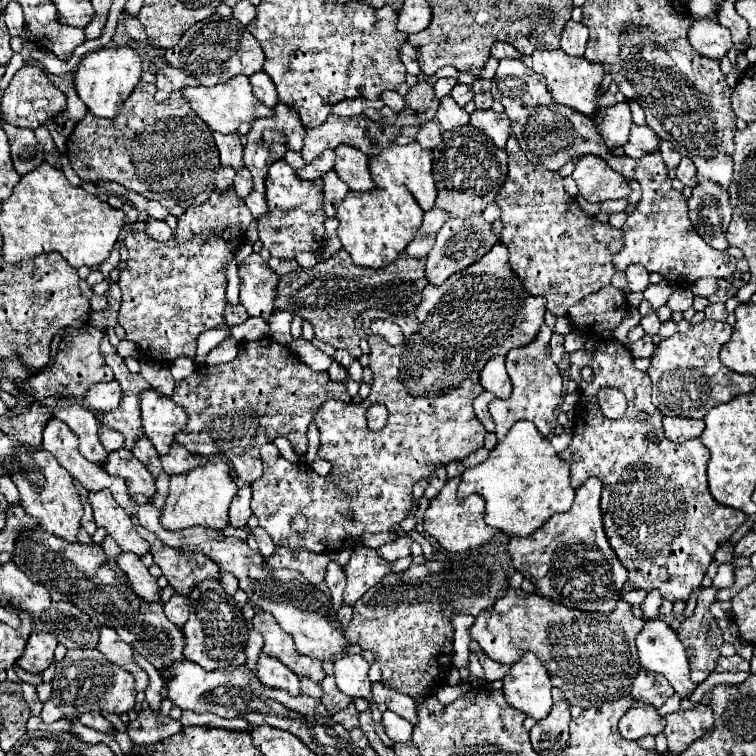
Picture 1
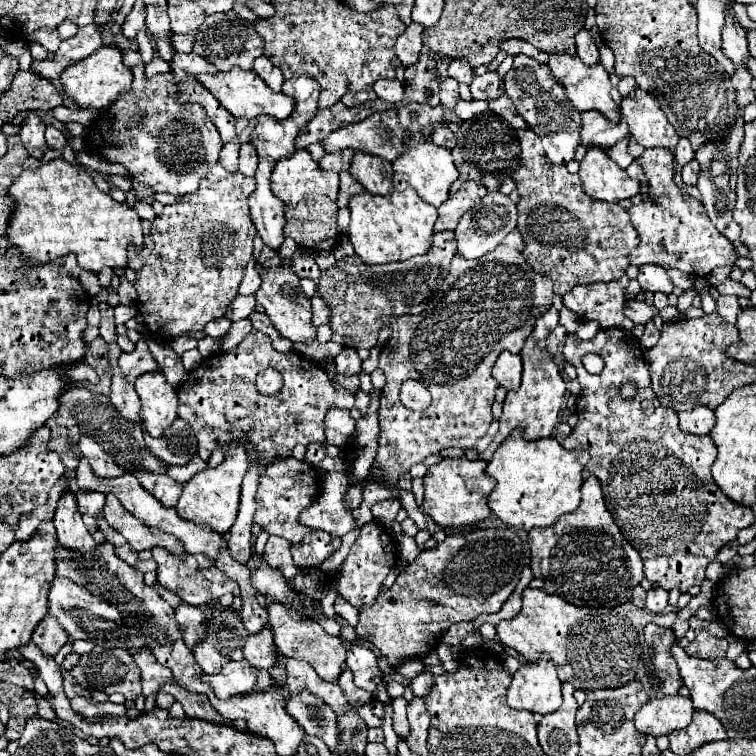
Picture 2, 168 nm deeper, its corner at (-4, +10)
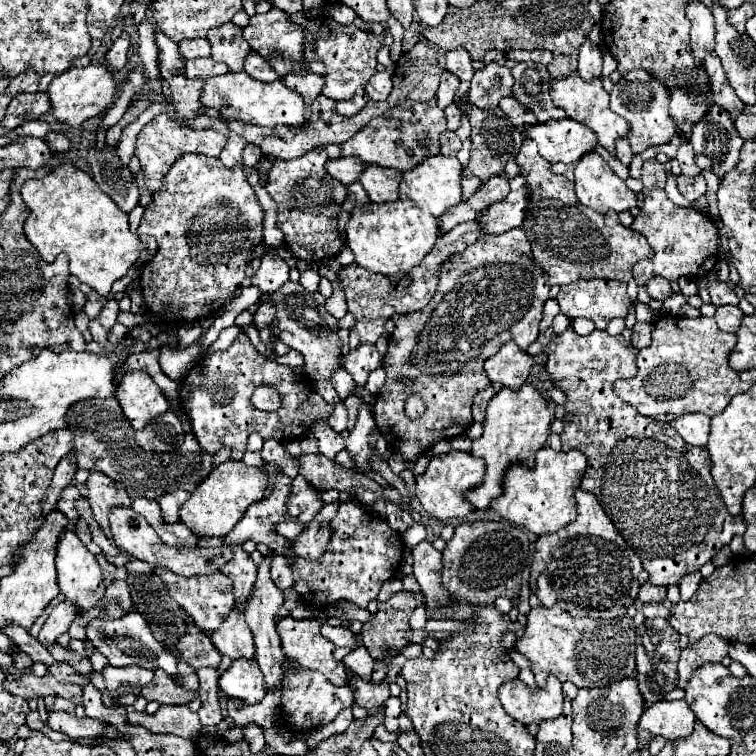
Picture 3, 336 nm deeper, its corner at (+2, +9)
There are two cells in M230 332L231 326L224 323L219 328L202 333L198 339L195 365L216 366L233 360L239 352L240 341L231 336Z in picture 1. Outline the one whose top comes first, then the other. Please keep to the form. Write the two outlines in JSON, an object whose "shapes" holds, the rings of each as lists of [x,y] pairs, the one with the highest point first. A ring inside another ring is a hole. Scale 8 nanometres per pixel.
{"shapes":[[[[224,323],[219,328],[212,328],[199,336],[198,339],[198,351],[196,351],[196,357],[194,359],[197,367],[202,366],[205,360],[205,356],[215,348],[215,346],[221,344],[223,340],[230,336],[231,326]]],[[[229,336],[221,344],[212,348],[211,351],[205,356],[203,365],[216,366],[217,364],[223,364],[229,362],[237,356],[239,352],[240,341],[237,341],[235,337]]]]}

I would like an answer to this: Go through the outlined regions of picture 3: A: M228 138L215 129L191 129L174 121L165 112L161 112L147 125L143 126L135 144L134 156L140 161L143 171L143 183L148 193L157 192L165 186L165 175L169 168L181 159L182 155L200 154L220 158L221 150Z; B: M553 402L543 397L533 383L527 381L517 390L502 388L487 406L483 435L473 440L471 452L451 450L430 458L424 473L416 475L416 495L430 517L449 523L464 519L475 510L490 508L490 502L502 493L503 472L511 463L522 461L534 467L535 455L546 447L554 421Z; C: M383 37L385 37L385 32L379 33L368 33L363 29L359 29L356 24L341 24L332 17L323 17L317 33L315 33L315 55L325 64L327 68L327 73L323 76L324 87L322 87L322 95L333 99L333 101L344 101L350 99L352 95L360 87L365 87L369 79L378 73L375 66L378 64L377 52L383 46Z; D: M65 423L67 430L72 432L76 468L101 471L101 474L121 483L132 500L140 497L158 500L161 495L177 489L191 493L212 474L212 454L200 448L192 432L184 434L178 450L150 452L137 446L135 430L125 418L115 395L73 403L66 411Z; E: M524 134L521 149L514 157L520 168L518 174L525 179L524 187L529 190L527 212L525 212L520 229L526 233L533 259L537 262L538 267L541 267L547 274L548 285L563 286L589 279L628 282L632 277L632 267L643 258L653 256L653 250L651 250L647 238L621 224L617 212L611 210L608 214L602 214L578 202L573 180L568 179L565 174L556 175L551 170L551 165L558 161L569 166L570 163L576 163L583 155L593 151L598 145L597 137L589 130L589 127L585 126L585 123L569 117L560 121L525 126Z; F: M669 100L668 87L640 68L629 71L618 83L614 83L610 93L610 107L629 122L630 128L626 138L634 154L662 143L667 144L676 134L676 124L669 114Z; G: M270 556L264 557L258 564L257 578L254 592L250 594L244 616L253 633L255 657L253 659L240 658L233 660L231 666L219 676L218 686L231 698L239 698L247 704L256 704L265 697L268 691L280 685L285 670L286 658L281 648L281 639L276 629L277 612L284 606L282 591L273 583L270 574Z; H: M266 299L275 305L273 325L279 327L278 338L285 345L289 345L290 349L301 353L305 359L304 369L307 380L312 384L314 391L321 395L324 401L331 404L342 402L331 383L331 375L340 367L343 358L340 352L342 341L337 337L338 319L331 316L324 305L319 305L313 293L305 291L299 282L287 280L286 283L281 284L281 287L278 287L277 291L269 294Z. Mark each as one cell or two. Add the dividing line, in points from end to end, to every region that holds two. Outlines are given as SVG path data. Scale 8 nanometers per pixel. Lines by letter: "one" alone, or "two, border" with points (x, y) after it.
A: one
B: two, border (470, 454), (480, 457), (485, 466), (482, 481), (464, 495), (476, 509)
C: one
D: one
E: two, border (525, 137), (529, 137), (536, 144), (537, 151), (551, 164)
F: one
G: two, border (254, 657), (263, 675), (265, 687), (268, 690)
H: one

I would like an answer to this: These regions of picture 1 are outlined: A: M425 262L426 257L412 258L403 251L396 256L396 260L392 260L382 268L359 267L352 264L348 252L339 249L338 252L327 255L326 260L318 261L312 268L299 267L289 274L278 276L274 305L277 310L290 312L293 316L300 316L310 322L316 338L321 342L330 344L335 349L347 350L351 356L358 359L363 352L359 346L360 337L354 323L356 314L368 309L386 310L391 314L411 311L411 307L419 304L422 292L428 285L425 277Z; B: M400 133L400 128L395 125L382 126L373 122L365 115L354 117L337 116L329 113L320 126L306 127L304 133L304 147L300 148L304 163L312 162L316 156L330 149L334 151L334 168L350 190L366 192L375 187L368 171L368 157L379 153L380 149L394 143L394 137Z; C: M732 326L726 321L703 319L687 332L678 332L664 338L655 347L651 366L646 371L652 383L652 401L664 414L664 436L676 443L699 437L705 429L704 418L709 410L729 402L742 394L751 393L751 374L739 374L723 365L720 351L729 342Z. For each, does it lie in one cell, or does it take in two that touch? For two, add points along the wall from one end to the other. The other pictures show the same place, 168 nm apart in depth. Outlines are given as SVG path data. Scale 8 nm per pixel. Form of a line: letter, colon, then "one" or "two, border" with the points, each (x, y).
A: one
B: two, border (334, 150), (341, 143), (347, 143), (358, 148), (367, 157)
C: two, border (664, 416), (683, 417), (701, 419)

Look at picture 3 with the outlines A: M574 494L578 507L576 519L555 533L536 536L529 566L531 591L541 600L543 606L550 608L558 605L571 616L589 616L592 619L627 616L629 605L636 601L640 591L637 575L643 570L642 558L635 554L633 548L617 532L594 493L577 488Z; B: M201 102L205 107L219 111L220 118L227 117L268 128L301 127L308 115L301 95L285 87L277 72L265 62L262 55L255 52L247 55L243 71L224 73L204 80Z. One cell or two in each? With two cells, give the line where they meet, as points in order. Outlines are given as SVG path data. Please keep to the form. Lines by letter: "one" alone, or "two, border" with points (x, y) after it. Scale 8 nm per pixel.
A: one
B: two, border (244, 69), (251, 76), (264, 82), (272, 81), (276, 78), (279, 79)

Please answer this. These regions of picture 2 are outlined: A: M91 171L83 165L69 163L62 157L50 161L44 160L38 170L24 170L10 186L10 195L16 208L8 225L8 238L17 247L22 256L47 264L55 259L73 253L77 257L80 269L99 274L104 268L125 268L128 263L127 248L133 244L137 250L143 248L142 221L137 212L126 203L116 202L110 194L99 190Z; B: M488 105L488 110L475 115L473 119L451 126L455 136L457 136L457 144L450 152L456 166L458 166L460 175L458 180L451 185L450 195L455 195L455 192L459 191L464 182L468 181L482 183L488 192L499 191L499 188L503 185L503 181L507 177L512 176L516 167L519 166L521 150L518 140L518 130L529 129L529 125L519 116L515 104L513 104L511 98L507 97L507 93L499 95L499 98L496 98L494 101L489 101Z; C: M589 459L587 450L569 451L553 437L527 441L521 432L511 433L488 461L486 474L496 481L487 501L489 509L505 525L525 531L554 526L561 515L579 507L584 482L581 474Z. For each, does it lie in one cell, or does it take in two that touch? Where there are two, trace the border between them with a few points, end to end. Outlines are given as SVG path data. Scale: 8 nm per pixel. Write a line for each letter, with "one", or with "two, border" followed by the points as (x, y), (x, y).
A: one
B: two, border (489, 109), (503, 119), (517, 131)
C: one

